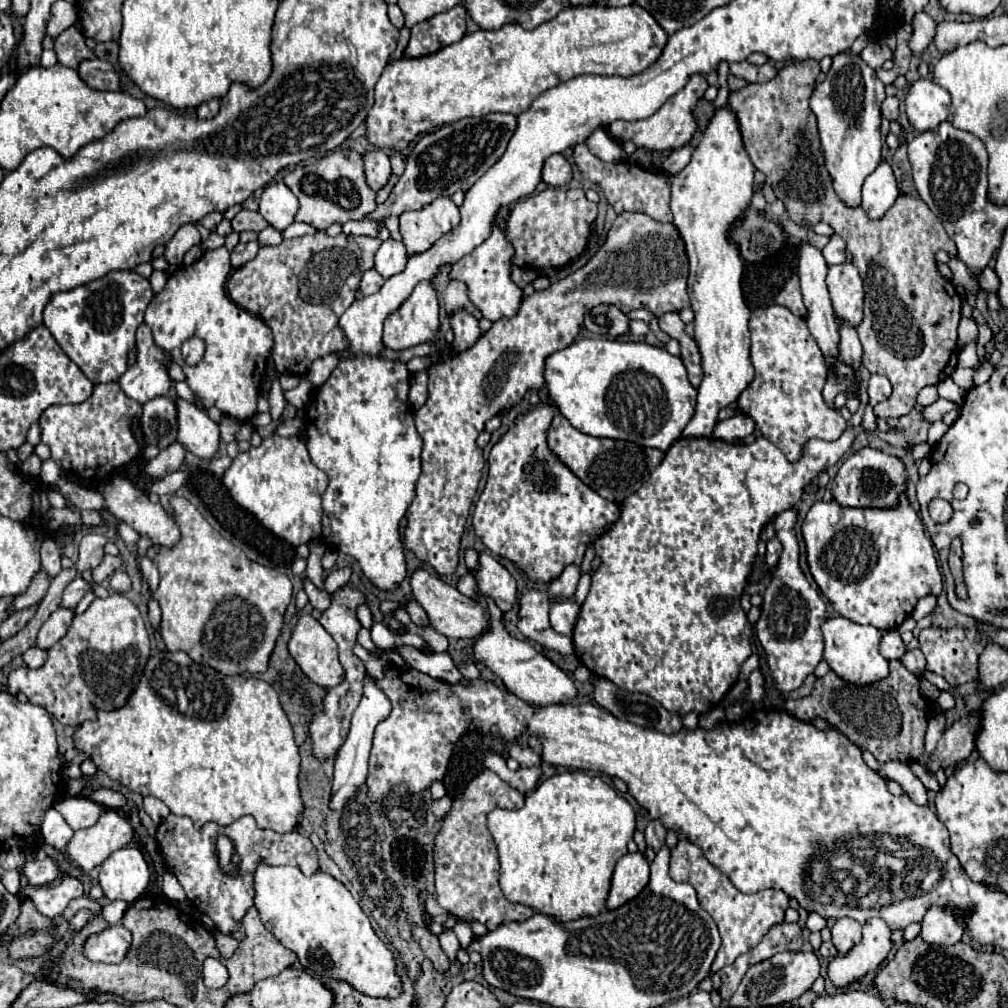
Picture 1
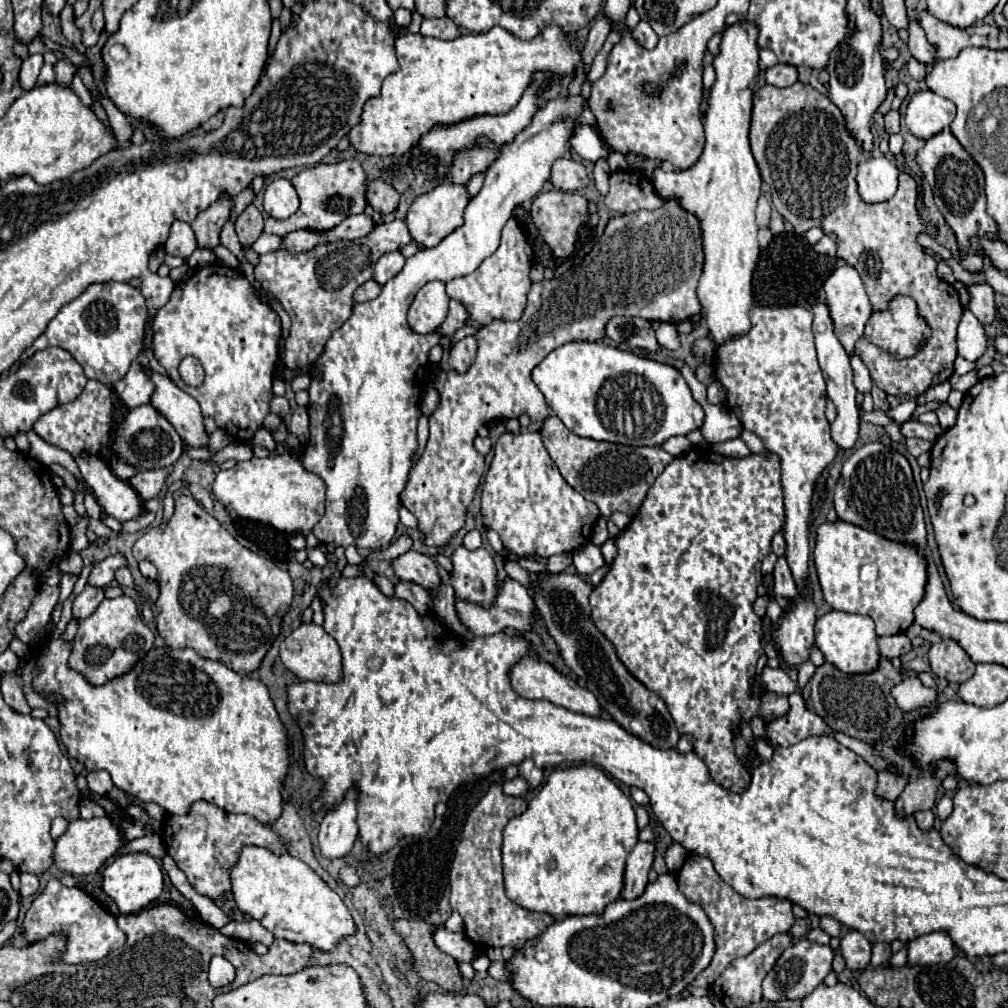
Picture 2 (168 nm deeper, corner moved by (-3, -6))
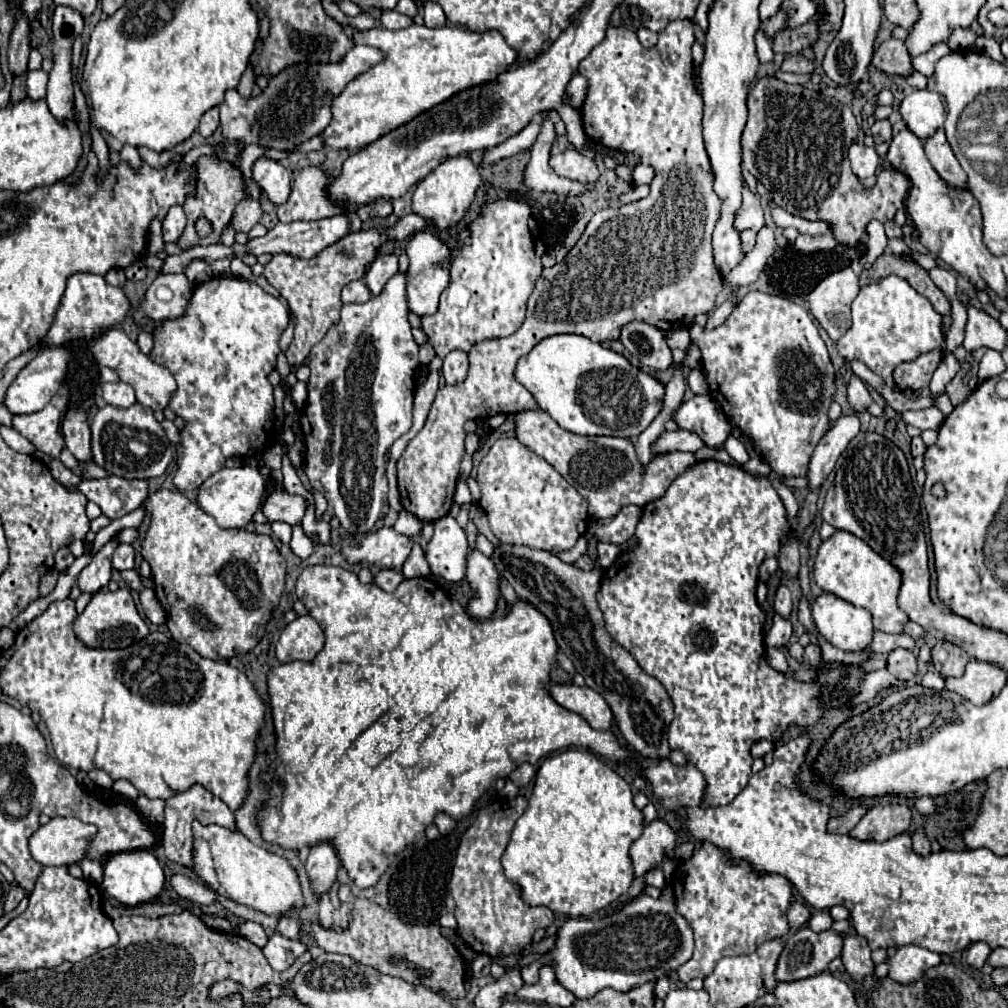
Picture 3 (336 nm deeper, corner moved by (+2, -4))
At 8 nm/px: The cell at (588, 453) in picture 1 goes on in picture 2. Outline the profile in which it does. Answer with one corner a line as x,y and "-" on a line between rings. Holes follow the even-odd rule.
549,416
543,422
541,436
543,436
543,444
551,460
557,464
567,484
573,486
579,494
583,494
589,502
593,502
599,508
601,518
605,520
609,520
613,512
635,516
649,488
653,486
655,478
665,470
667,464
675,460
675,456
667,454
665,450
657,446
655,448
651,446
633,448
633,446
597,442
591,438
575,436
569,428
563,426
563,422
557,416

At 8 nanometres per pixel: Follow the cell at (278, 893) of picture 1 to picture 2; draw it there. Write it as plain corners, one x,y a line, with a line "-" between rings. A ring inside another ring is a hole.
243,846
235,866
231,868
229,878
231,878
231,894
233,894
235,906
243,914
259,920
267,930
271,930
275,934
275,938
285,938
291,942
307,942
313,948
331,950
343,936
355,932
353,918
351,918
347,906
343,904
343,900
319,876
315,876
315,872
311,872
311,868
307,868
307,864
303,864
301,860
297,860
289,854
279,856
267,848

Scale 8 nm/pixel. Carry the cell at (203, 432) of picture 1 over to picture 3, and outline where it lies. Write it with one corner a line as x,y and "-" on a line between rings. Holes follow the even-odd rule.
112,328
108,330
104,336
100,336
98,340
92,342
92,354
98,360
98,364
102,366
110,366
112,370
118,372
122,382
128,382
134,386
136,390
136,400
152,410
166,410
170,404
170,398
176,390
176,382
174,376
164,368
158,366
156,362
152,362
148,356
144,356
138,348
136,342
132,342
120,328

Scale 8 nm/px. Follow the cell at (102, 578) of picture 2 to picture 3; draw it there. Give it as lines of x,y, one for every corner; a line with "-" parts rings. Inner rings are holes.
120,544
114,550
112,568
114,570
132,570
134,568
134,548
130,544

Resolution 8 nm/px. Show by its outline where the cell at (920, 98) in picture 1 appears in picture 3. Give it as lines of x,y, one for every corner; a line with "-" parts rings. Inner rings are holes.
914,90
908,94
900,104
900,114
908,130
914,132
920,140
934,136
946,120
942,96
930,90

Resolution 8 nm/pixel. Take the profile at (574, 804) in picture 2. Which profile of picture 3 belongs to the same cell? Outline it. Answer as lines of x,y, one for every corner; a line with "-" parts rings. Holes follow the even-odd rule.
566,750
566,752
560,752
556,756
550,756
542,762
538,774
536,774
536,782
534,782
534,790
532,790
532,796
528,800
528,808
526,812
516,820
514,824
514,830
512,830
512,836
510,836
510,842
506,846
506,852
502,856
502,866
504,866
504,874
506,878
520,890
520,898
524,900
524,904
528,906
546,906
550,908
552,912
560,912
560,914
566,914
566,916
594,916
598,914
600,910
606,910
610,908
626,890
628,886
632,884
634,880
634,872
632,872
632,860
628,856
628,848
630,844
642,834
642,812
634,806
632,802
632,790
630,790
630,784
626,780
622,780
612,768
608,768
596,754
588,752
588,750

